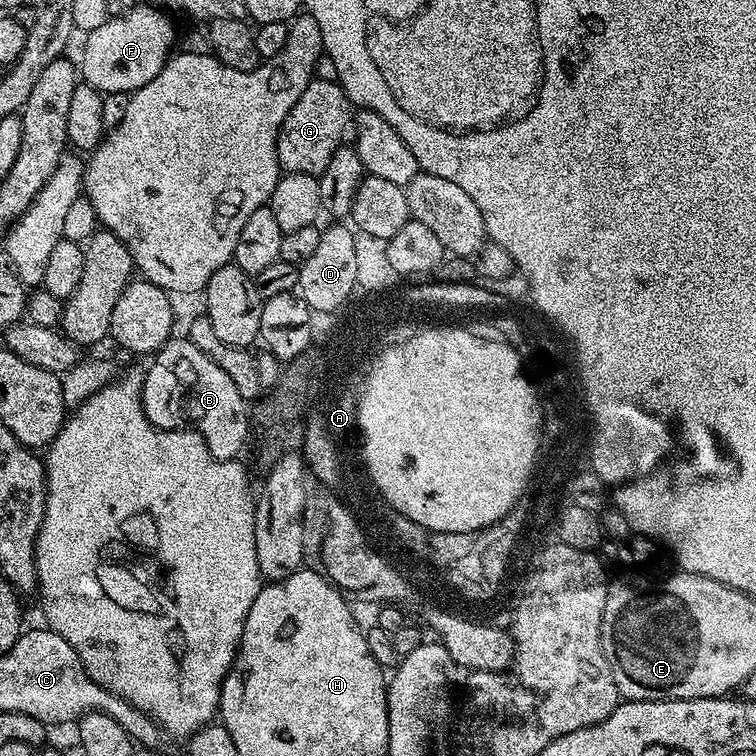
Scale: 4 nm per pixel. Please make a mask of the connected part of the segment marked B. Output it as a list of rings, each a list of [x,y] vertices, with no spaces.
[[[173,338],[163,344],[151,357],[152,365],[143,373],[144,386],[140,400],[144,404],[146,418],[155,428],[164,428],[167,432],[192,429],[199,432],[206,442],[210,454],[215,460],[235,460],[241,454],[244,443],[250,440],[250,404],[238,394],[234,382],[194,342],[187,338]]]

